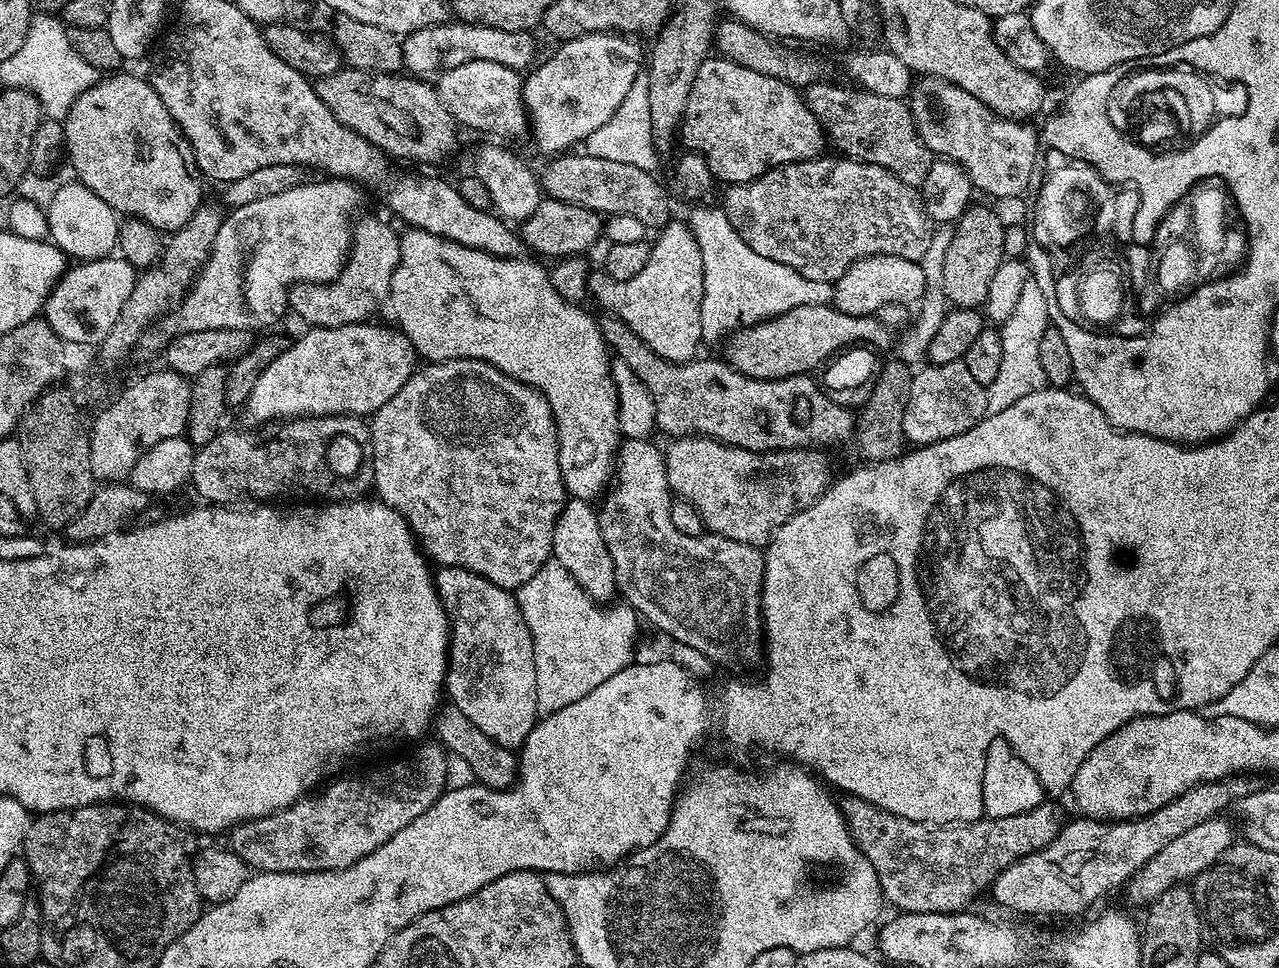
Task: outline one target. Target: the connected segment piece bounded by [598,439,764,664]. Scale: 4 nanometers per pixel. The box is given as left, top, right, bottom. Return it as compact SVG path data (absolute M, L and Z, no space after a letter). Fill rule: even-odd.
M625 439L621 443L614 483L603 497L604 505L598 508L602 538L614 562L619 595L658 631L701 652L706 659L716 664L752 664L762 656L760 591L764 581L764 552L759 547L734 542L725 536L682 534L682 530L670 522L668 513L670 489L668 471L664 465L665 453L652 443L651 439Z

